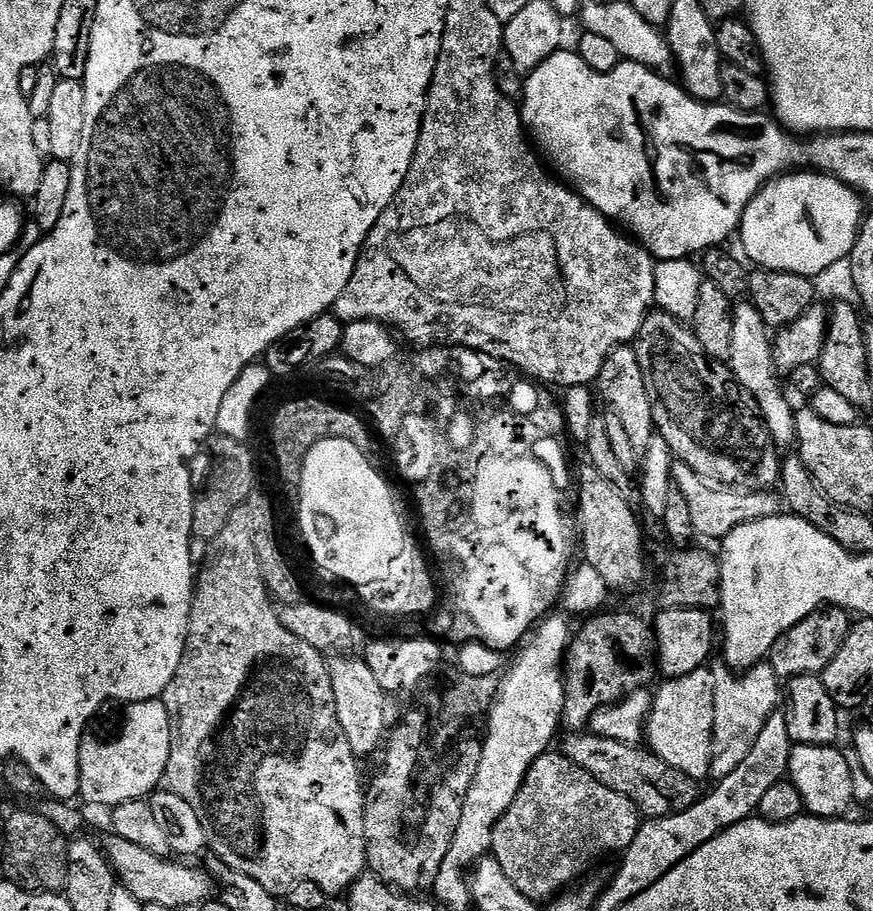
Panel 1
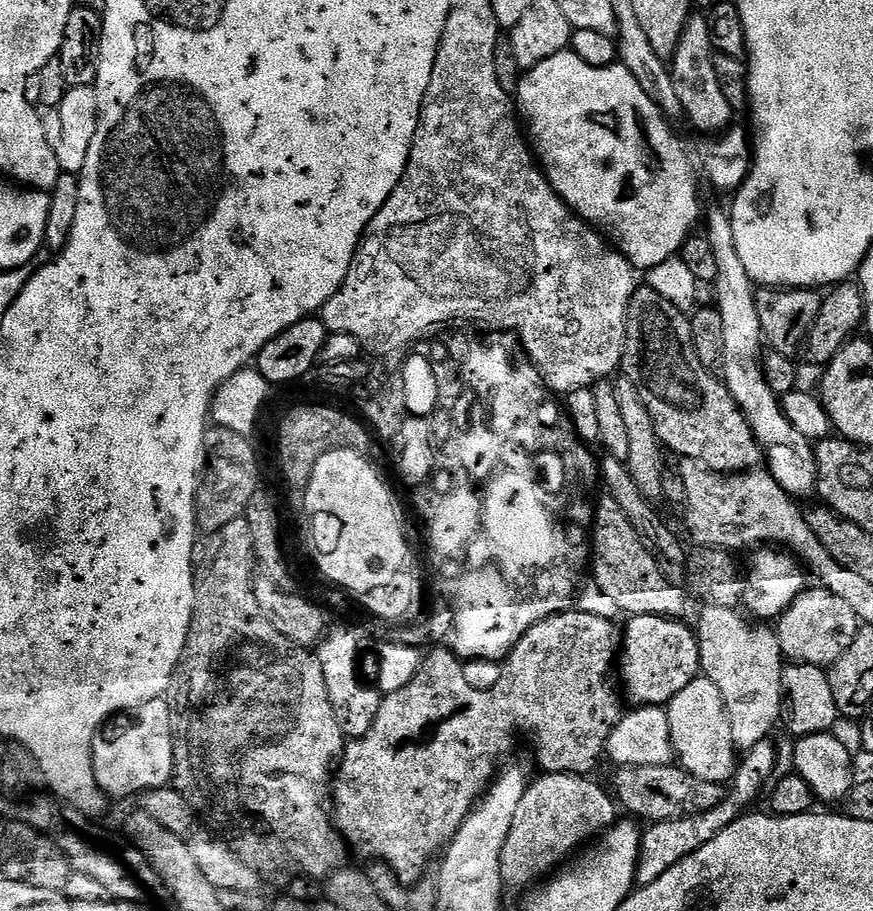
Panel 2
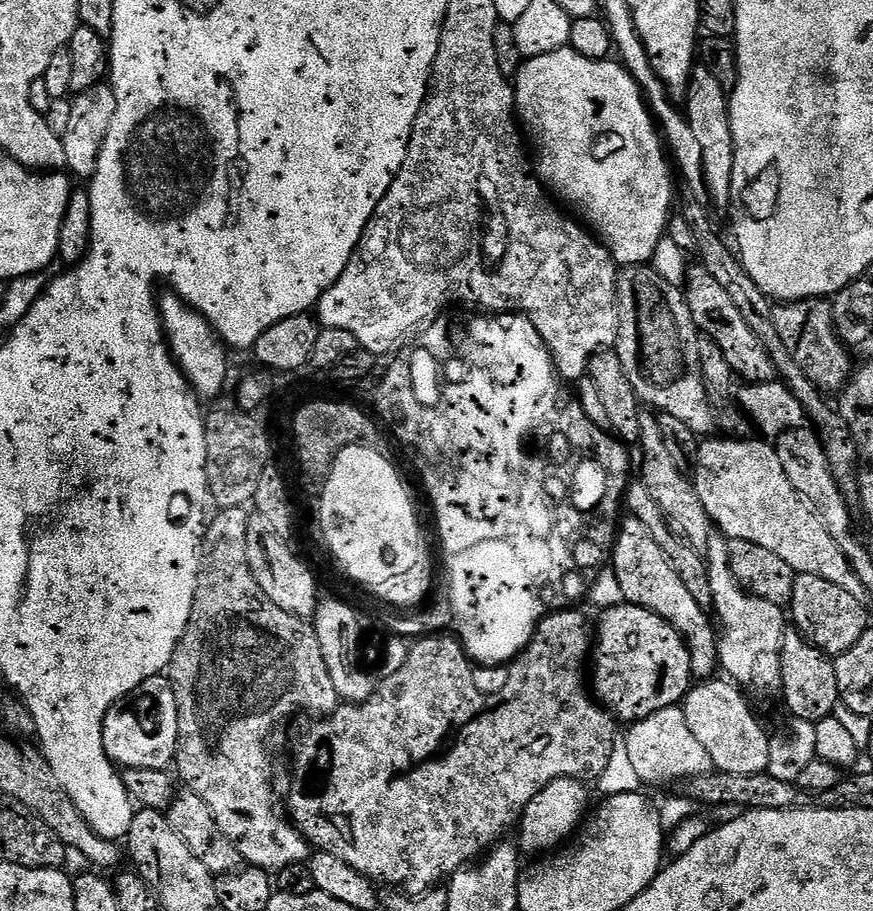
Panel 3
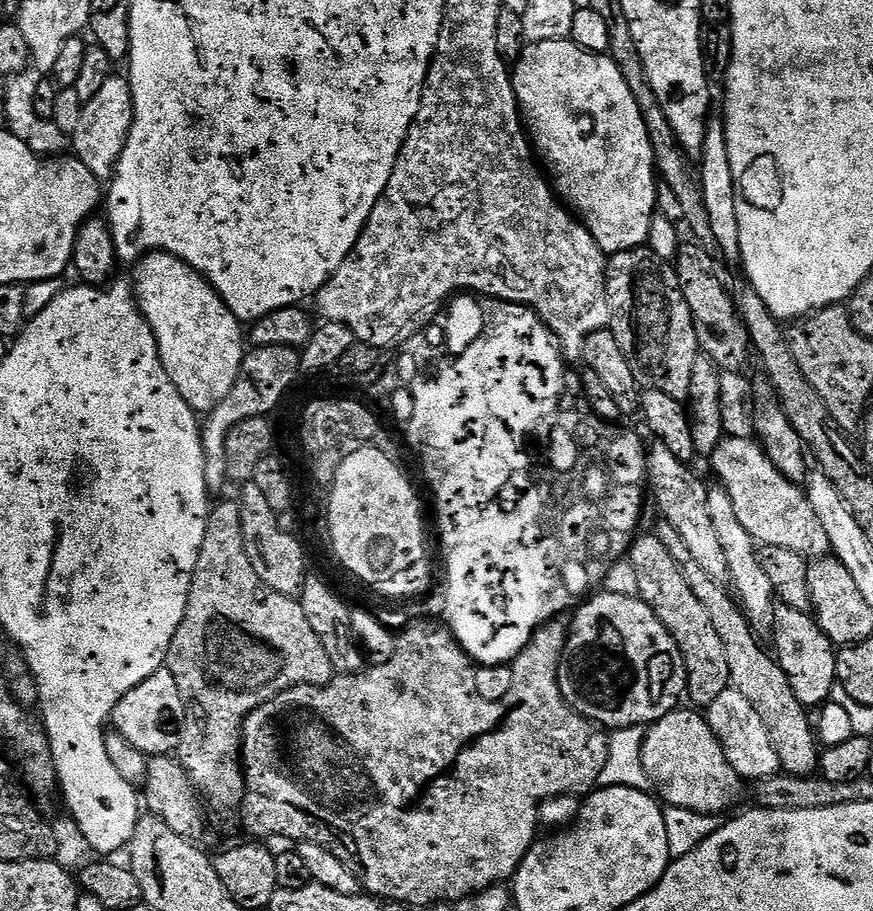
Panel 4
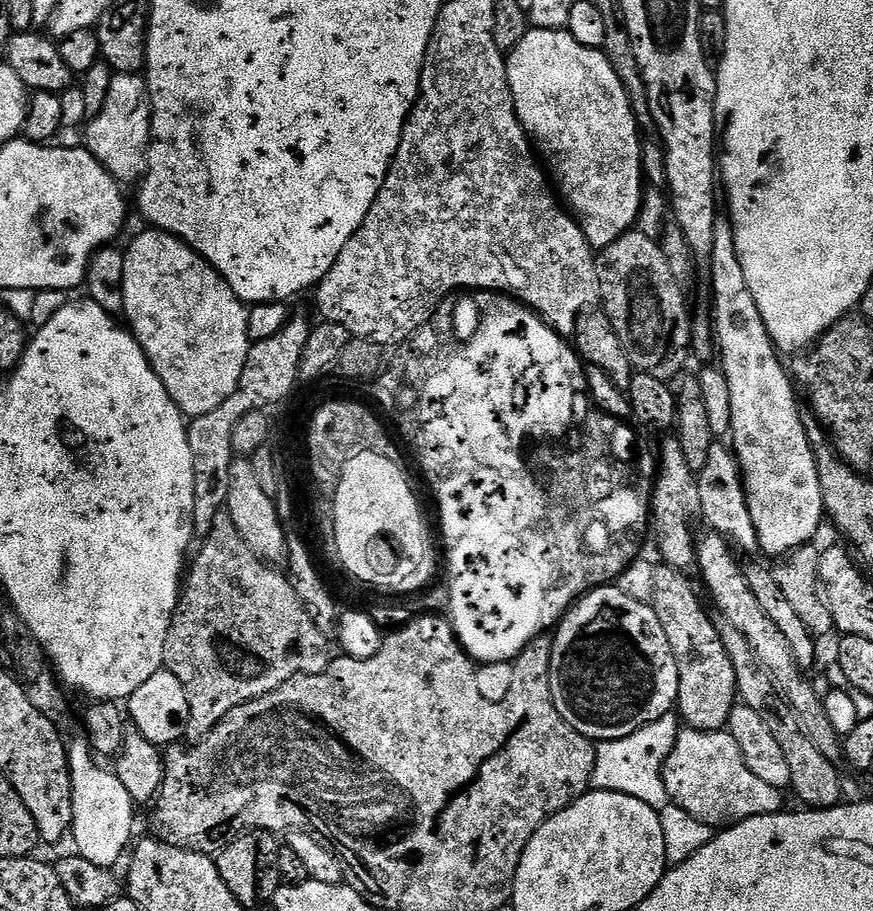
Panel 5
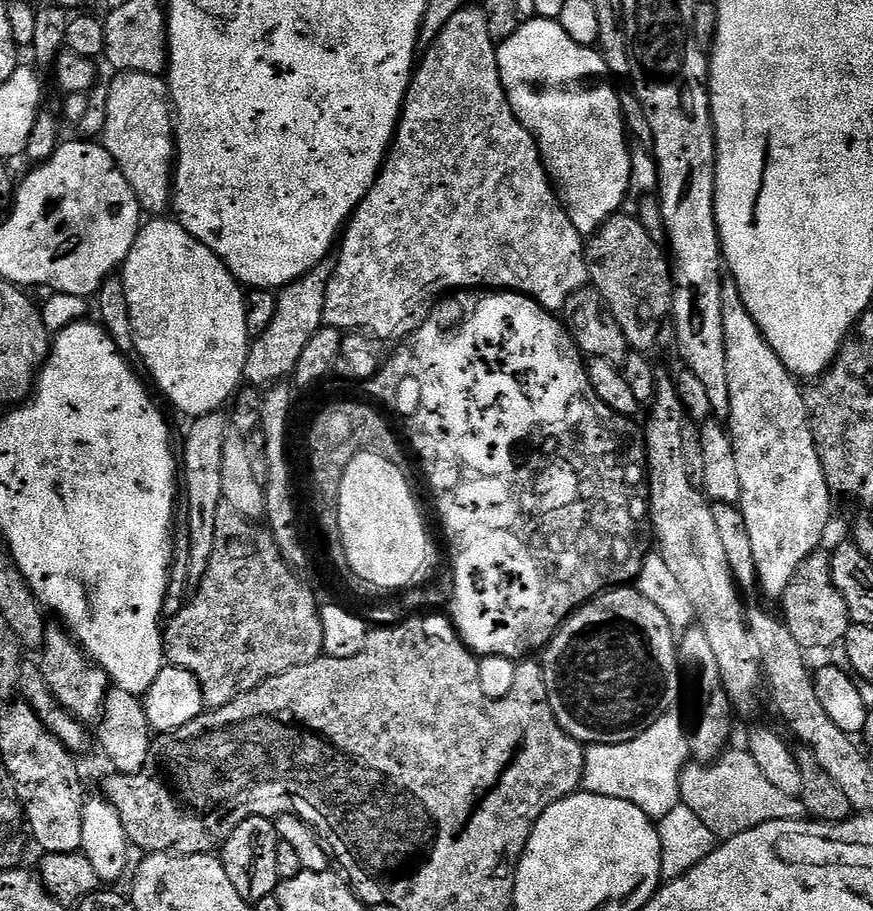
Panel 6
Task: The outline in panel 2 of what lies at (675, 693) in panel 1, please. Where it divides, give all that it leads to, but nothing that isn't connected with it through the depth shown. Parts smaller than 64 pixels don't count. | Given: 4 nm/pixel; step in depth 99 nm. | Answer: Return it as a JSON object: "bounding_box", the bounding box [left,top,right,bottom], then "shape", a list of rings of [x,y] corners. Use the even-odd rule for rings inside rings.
{"bounding_box":[666,678,738,785],"shape":[[[697,678],[686,686],[686,690],[678,690],[676,697],[668,701],[666,711],[679,763],[687,772],[698,774],[698,778],[727,785],[736,774],[738,749],[722,690],[707,678]]]}

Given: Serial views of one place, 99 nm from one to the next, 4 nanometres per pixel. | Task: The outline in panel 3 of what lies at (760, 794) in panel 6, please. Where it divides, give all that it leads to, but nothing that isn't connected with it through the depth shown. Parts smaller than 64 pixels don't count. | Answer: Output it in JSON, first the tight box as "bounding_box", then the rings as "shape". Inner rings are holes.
{"bounding_box":[622,707,713,785],"shape":[[[683,707],[667,708],[650,714],[644,720],[631,725],[628,737],[623,737],[622,747],[630,754],[630,762],[637,772],[641,785],[664,784],[667,780],[687,781],[693,776],[701,776],[713,771],[710,754],[702,747],[702,742],[694,738],[690,726],[686,726]]]}

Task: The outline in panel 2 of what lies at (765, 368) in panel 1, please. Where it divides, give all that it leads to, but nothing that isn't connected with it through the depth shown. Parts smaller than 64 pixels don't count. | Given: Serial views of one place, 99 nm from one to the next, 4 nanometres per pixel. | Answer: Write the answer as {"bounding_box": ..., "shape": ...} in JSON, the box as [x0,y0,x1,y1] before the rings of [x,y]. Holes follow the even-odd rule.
{"bounding_box":[706,208,820,498],"shape":[[[716,208],[709,216],[707,213],[706,224],[707,220],[706,235],[711,248],[714,249],[714,258],[718,261],[714,307],[722,314],[722,338],[726,345],[722,379],[754,430],[756,441],[766,457],[767,471],[779,480],[780,485],[793,498],[808,496],[817,491],[820,482],[816,450],[813,441],[808,440],[806,434],[785,414],[781,397],[777,396],[764,375],[762,353],[765,351],[766,341],[762,322],[758,322],[757,285],[750,278],[750,274],[746,274],[742,258],[738,258],[738,246],[734,246],[734,226],[729,209]]]}

